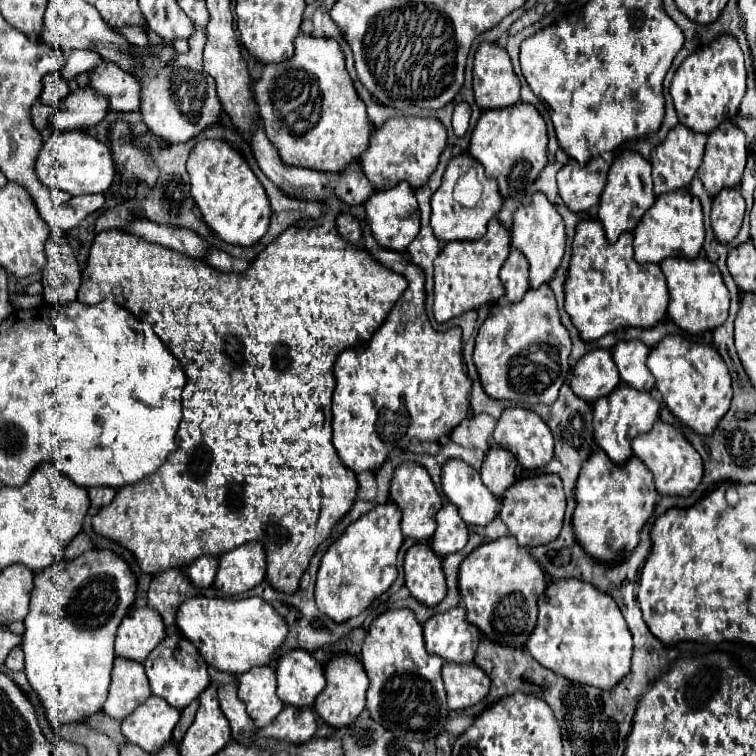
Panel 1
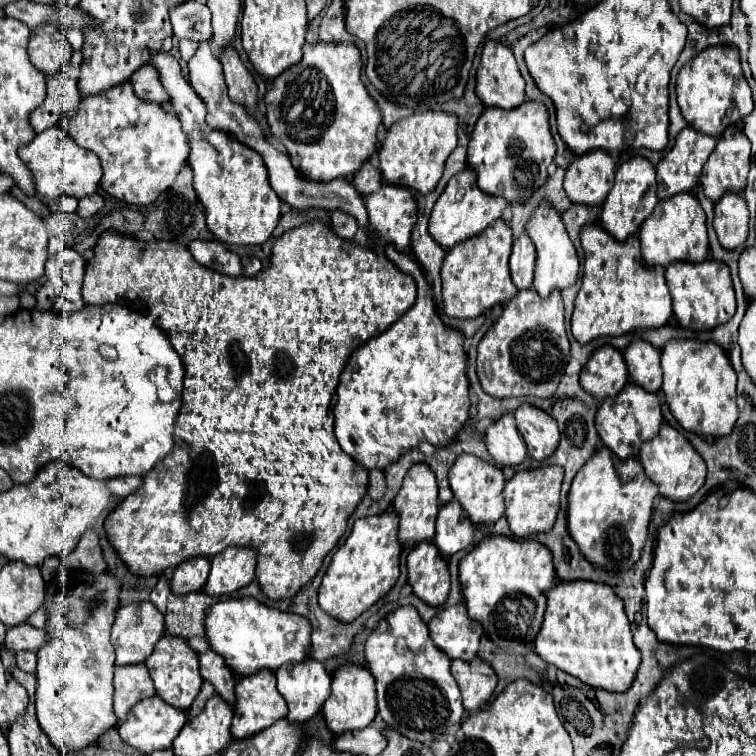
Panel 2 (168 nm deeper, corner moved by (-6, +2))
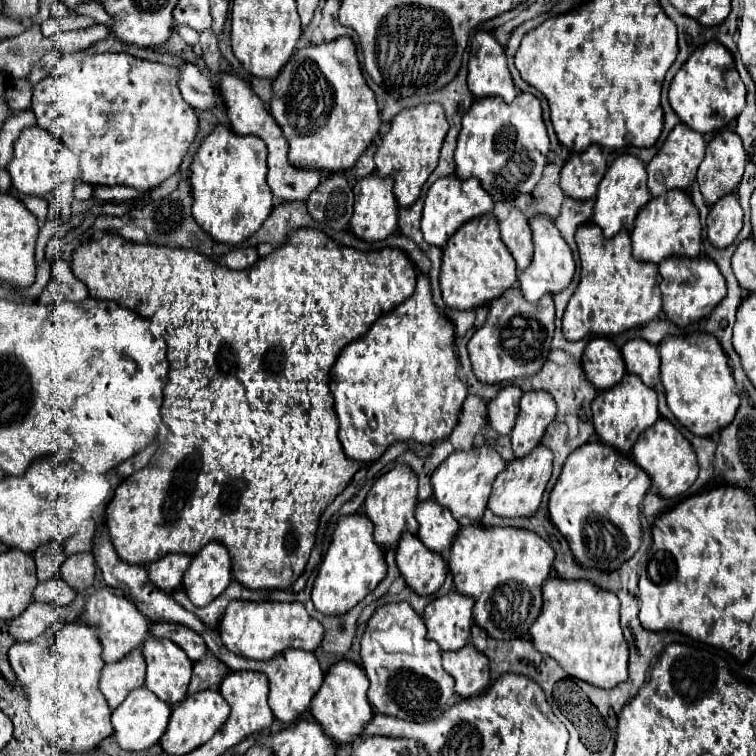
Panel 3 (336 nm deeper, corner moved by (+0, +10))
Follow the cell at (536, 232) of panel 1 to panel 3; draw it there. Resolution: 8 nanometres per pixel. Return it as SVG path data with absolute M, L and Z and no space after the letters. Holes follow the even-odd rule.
M533 216L529 220L531 232L533 232L535 254L533 254L533 262L529 264L529 268L525 272L521 272L521 276L519 276L519 288L525 296L525 300L529 300L529 302L537 302L543 294L561 292L563 288L567 288L567 284L573 280L573 274L575 274L575 260L573 260L571 248L563 240L555 222L553 220L549 222L547 218L549 216Z

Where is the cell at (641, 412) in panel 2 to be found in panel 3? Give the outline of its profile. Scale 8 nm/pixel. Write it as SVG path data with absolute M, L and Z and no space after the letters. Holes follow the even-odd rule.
M625 374L621 384L613 386L609 390L601 390L591 404L591 410L593 410L595 432L599 434L599 438L605 444L617 448L621 454L629 454L633 444L637 442L639 434L643 434L647 428L651 428L655 424L655 420L659 418L657 394L653 388L645 386L637 374Z

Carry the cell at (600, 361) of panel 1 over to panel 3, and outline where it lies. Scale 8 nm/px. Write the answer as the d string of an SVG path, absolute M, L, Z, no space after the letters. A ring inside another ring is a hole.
M593 338L581 360L587 380L597 388L613 388L625 376L625 362L619 348L609 338Z

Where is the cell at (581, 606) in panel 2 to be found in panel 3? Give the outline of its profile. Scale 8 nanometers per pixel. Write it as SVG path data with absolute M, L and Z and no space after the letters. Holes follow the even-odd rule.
M561 578L545 580L543 608L541 608L541 616L535 620L531 628L531 640L539 652L555 658L559 666L573 678L581 678L599 688L613 688L627 680L629 648L619 626L619 598L617 594L603 590L601 586L589 580L561 580Z

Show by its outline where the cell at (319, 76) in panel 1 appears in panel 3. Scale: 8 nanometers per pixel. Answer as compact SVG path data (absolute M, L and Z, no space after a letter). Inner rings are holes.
M349 36L297 50L273 80L269 114L289 140L289 160L297 168L343 172L353 168L379 132L381 118Z

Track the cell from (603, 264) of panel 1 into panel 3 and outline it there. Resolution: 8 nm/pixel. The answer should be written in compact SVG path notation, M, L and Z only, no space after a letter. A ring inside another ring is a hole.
M585 222L577 228L575 240L581 256L581 280L563 314L567 340L581 340L587 334L619 334L657 318L661 312L657 264L639 262L631 256L629 232L619 232L613 240L605 240L597 224Z

